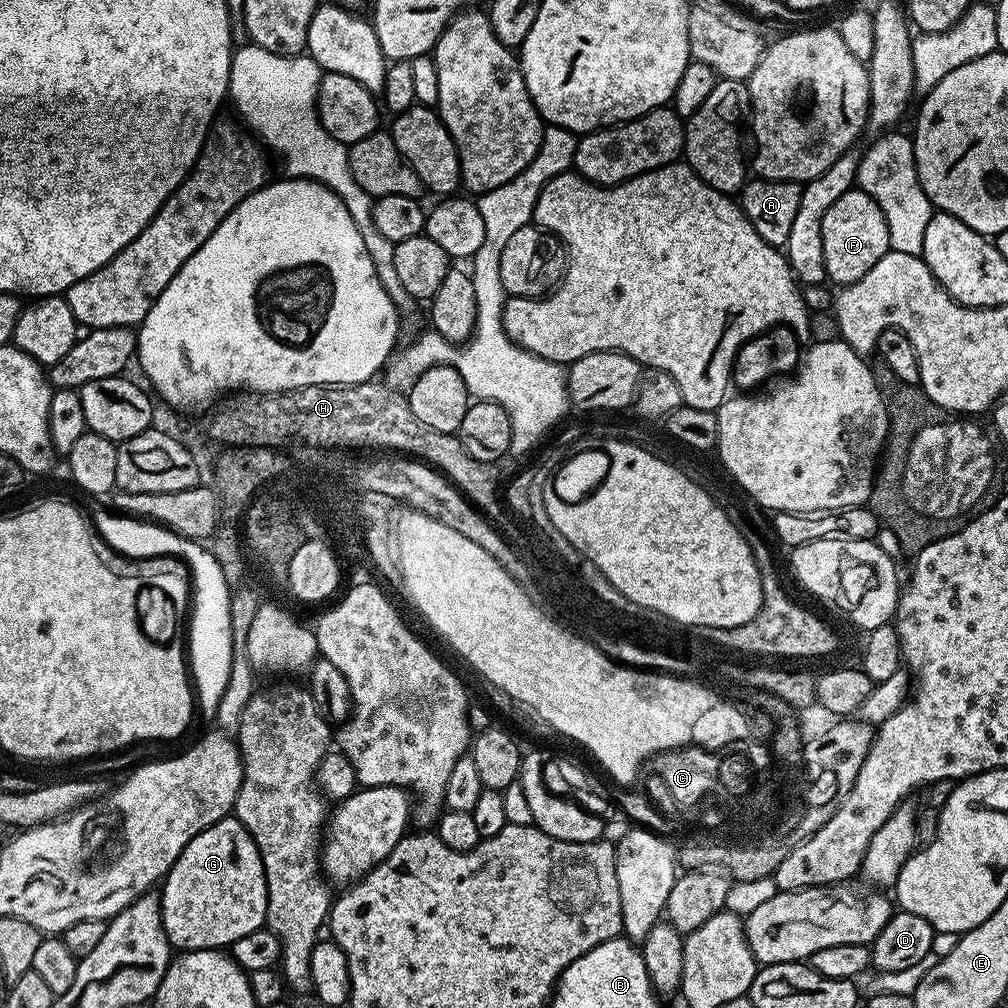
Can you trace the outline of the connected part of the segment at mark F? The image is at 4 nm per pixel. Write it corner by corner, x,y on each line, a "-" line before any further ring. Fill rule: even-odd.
852,187
830,210
826,210
826,218
822,218
822,254
826,262
828,280
836,286
853,284
878,262
890,250
890,234
886,226
886,218
870,198
870,194
860,191
859,187

